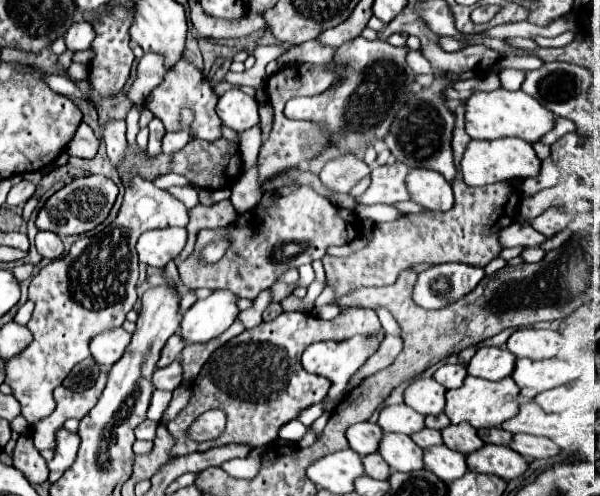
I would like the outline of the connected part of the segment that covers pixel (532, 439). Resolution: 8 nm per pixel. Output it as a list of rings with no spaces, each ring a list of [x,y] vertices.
[[[515,434],[513,442],[511,442],[511,448],[515,452],[519,452],[525,460],[553,458],[561,450],[553,440],[541,438],[541,436],[533,436],[533,434]]]

